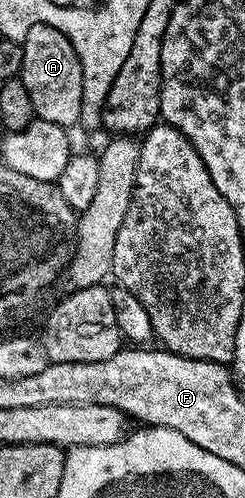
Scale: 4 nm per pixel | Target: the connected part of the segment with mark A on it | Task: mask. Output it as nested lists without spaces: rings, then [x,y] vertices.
[[[36,25],[32,26],[28,37],[22,42],[22,50],[24,67],[21,81],[31,99],[33,116],[60,126],[77,126],[82,119],[84,79],[80,59],[72,43],[56,27]]]

